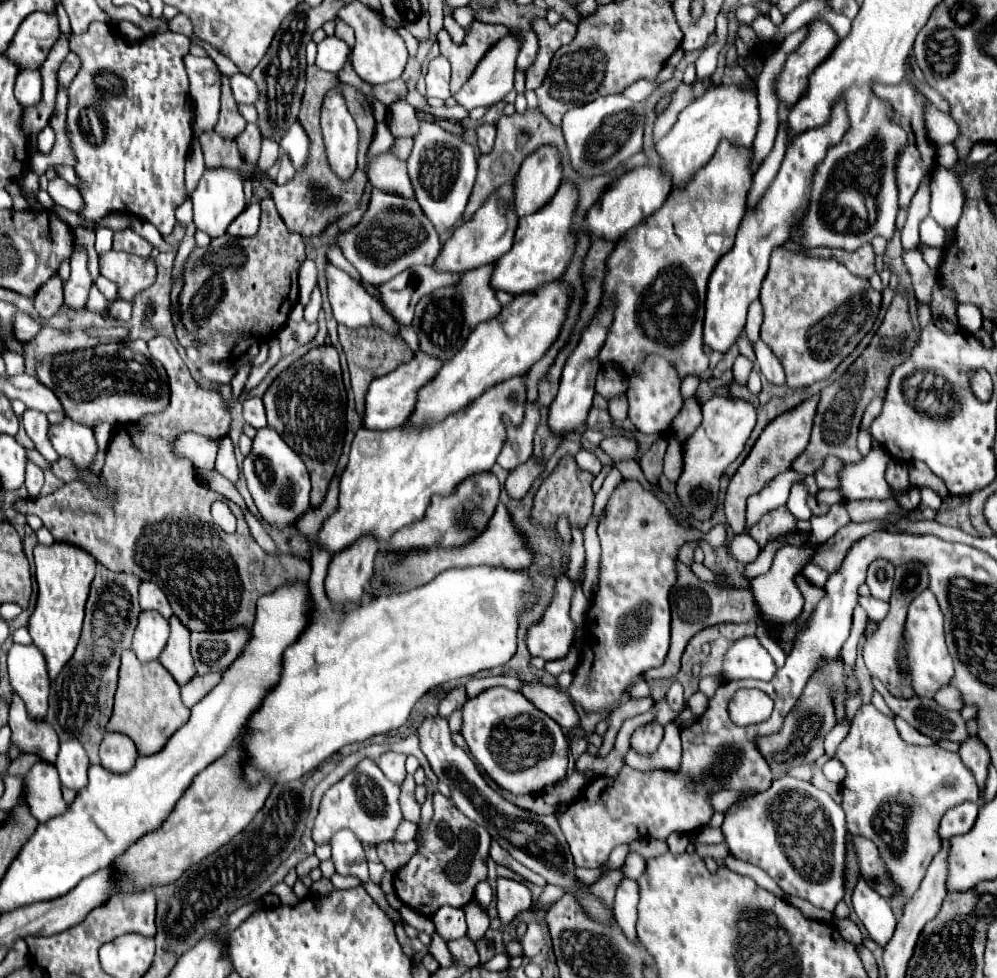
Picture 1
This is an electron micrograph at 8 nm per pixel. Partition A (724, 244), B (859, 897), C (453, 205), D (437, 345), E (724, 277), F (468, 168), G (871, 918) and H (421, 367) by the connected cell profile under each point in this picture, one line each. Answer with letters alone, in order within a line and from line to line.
A
B G
C F
D
E
H

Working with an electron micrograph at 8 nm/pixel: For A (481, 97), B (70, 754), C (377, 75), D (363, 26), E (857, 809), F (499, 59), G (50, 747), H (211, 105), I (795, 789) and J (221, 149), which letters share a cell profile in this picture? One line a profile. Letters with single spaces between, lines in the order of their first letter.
A F
B
C D
E
G
H
I
J

